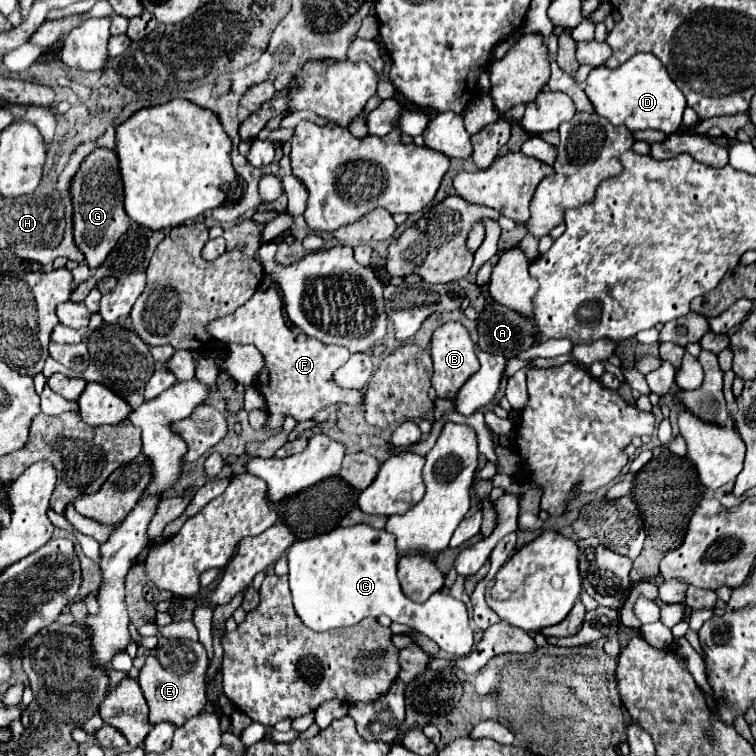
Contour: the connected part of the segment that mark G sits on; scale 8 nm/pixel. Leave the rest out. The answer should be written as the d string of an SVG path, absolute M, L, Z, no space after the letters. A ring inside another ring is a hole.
M95 147L73 175L69 193L73 203L73 241L85 255L89 269L95 269L105 261L109 251L117 245L119 237L129 229L131 221L123 207L123 179L117 153L113 149Z

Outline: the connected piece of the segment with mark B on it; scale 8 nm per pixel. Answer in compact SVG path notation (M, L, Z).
M447 321L441 325L431 339L431 359L433 359L433 377L431 385L441 399L455 399L461 385L479 369L479 361L475 355L475 343L471 341L467 329L459 321Z

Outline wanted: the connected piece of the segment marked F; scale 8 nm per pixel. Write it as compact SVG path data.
M271 287L267 291L257 291L245 305L241 305L231 315L219 317L207 325L207 333L223 343L253 343L263 351L265 357L265 379L257 379L257 389L269 405L267 427L275 429L283 425L283 415L291 415L297 421L311 419L317 411L331 403L359 403L359 391L341 389L333 381L333 371L337 371L351 353L345 347L323 345L321 341L307 337L305 333L295 333L287 327L283 317L281 295Z

